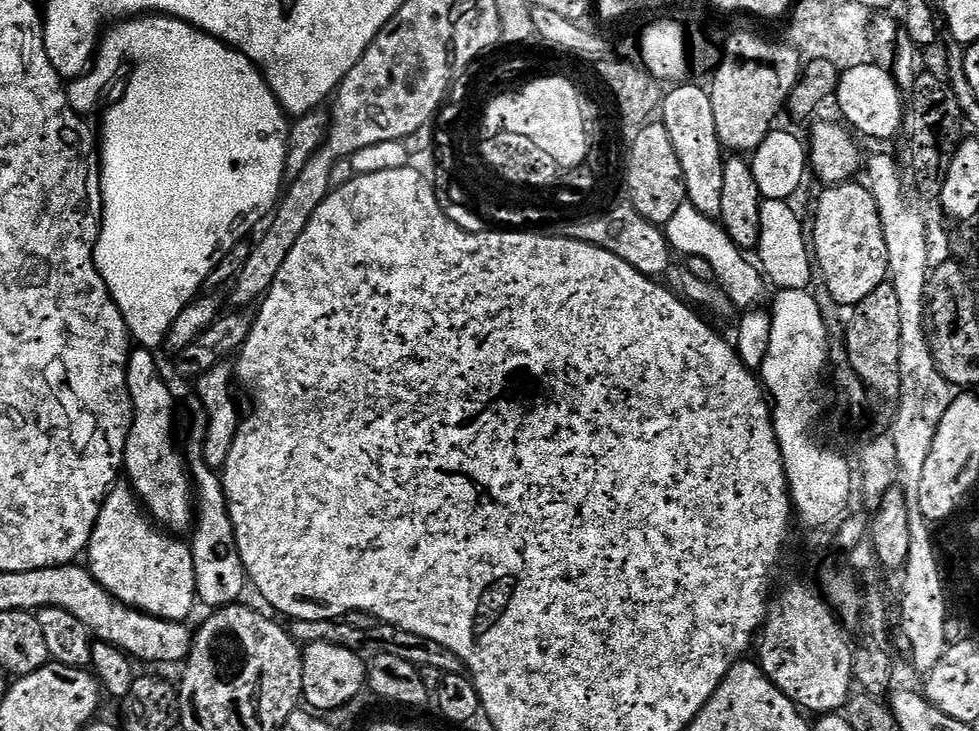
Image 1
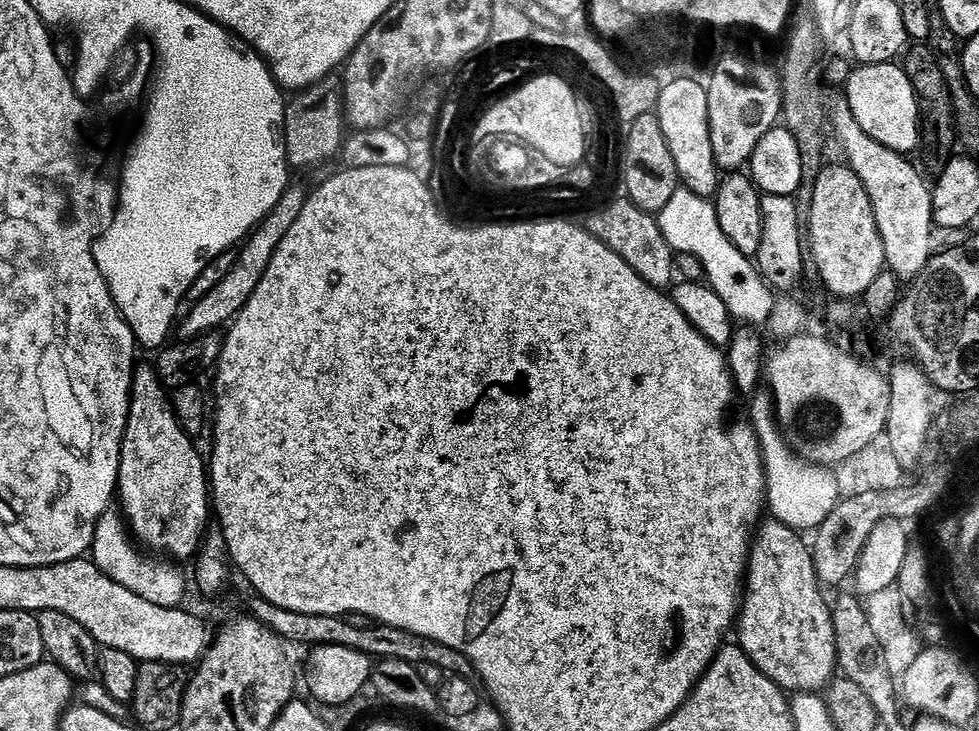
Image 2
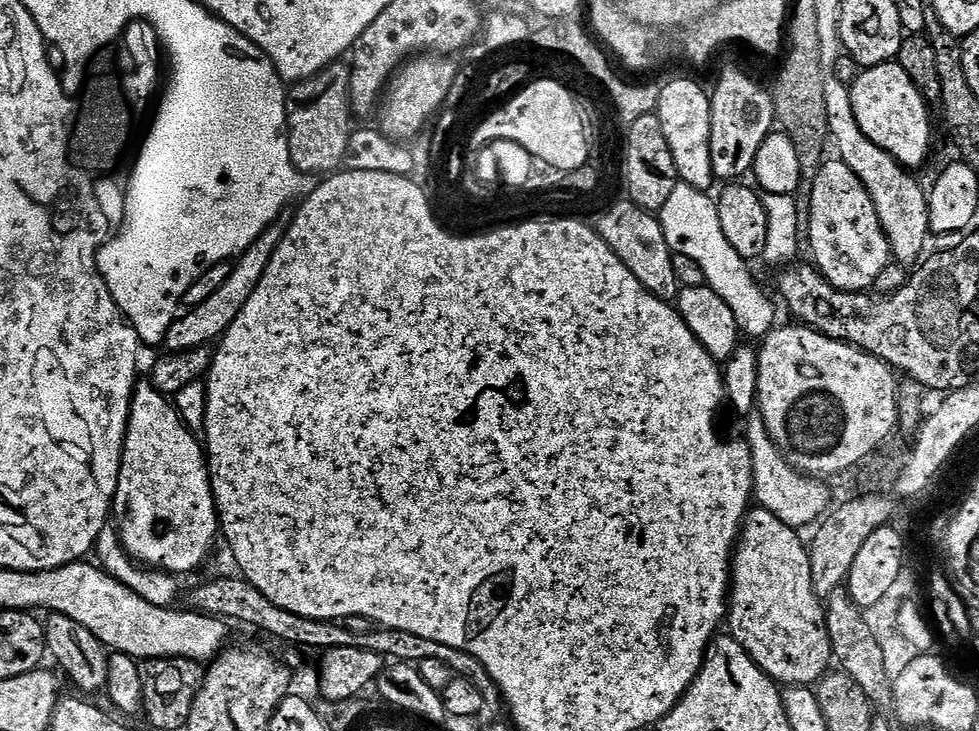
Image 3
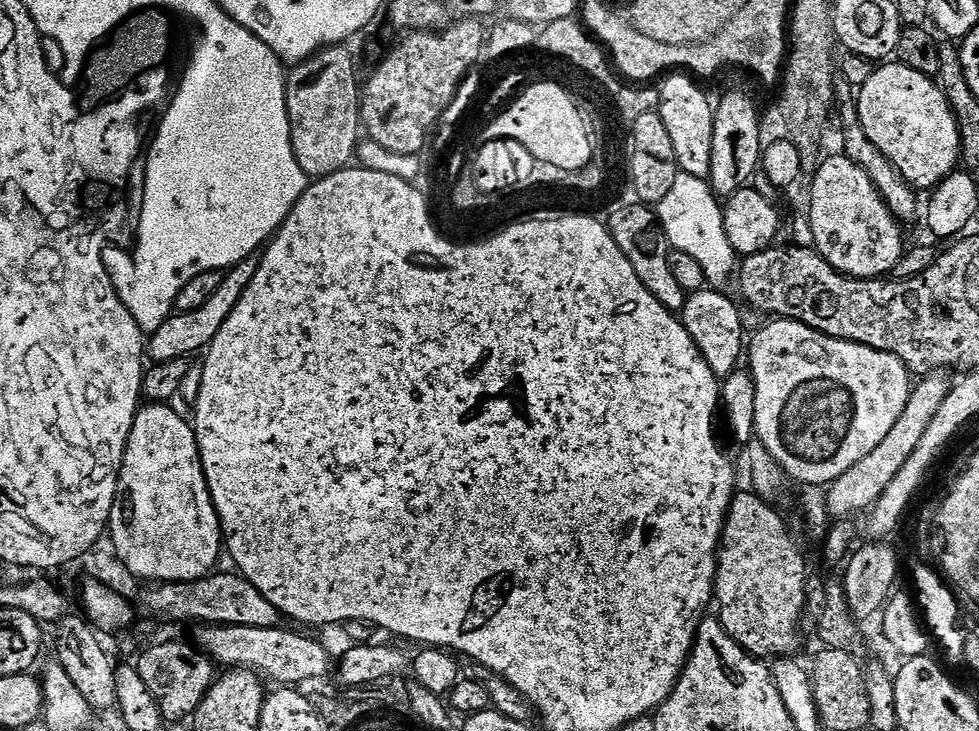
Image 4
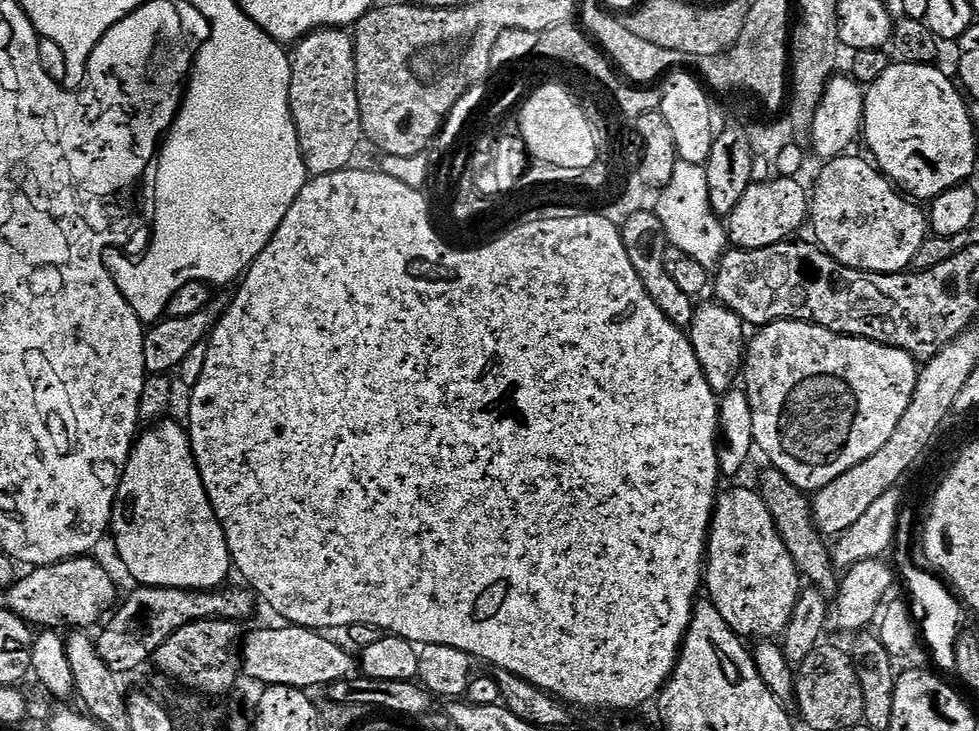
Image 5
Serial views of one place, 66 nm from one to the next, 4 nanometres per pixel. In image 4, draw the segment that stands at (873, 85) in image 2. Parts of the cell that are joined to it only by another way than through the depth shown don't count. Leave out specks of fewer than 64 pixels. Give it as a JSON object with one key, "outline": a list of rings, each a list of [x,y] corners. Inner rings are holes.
{"outline":[[[899,62],[881,63],[870,74],[870,78],[866,79],[865,84],[858,88],[855,106],[866,138],[893,164],[901,178],[912,188],[935,189],[937,184],[942,183],[948,175],[957,171],[961,163],[958,122],[947,102],[946,94],[933,77],[918,74],[918,70],[910,70],[910,66]]]}

